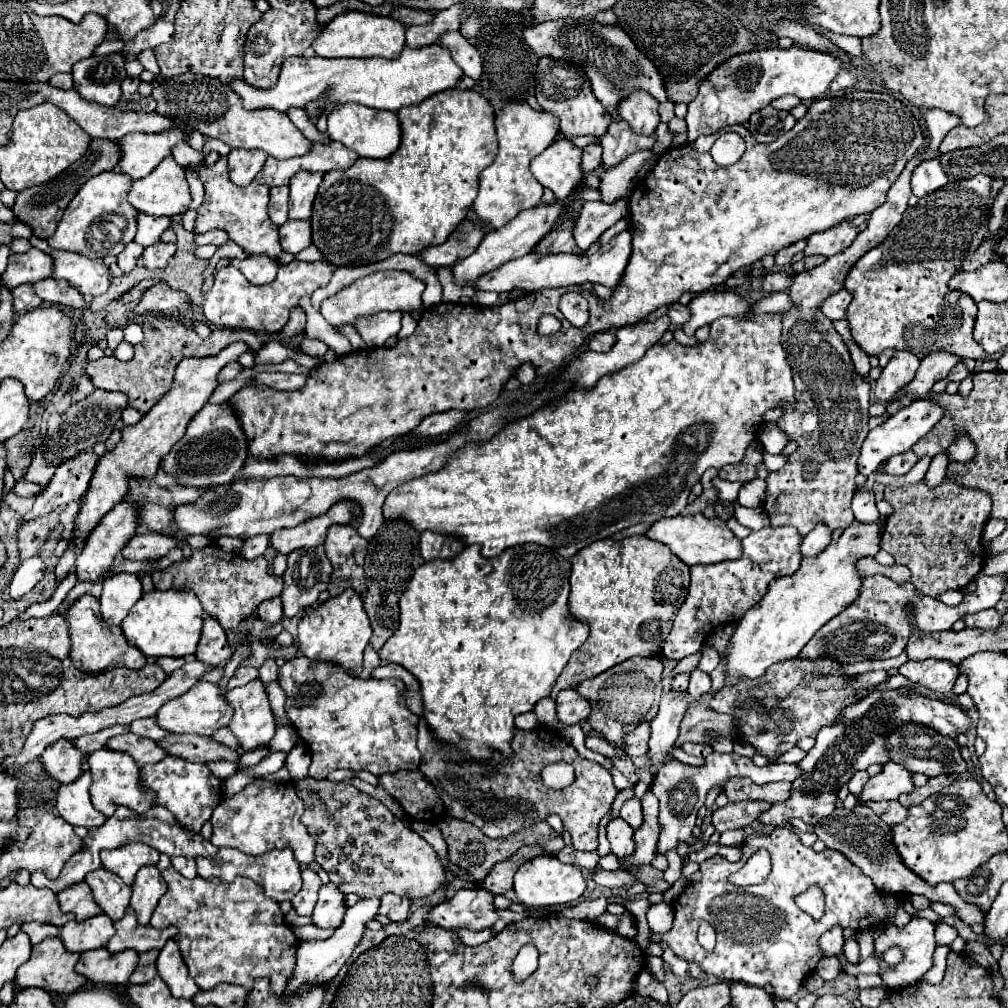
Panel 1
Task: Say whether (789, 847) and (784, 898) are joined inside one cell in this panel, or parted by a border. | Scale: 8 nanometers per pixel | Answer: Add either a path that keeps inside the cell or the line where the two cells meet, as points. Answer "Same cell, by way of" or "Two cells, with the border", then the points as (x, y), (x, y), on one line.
Same cell, by way of (781, 871)

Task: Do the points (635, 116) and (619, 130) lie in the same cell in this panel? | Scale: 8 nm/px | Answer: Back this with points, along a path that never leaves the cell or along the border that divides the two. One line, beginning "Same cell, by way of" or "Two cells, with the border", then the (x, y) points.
Two cells, with the border (616, 117), (620, 117), (622, 118), (622, 120), (625, 120), (632, 127), (633, 133), (643, 134), (646, 136), (651, 136), (653, 134)

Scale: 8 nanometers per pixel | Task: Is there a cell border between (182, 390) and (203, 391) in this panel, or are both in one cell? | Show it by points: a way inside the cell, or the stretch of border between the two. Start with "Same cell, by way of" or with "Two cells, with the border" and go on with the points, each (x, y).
Same cell, by way of (203, 392)

